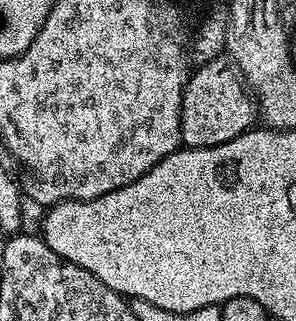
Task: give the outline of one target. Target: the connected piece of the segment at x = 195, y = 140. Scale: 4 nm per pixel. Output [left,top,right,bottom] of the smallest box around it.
[180,58,257,147]

